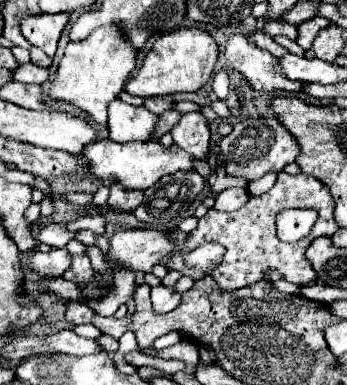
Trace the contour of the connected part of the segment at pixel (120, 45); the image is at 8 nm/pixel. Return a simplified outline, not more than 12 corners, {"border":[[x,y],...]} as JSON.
{"border":[[120,28],[66,46],[48,88],[106,130],[136,66]]}

